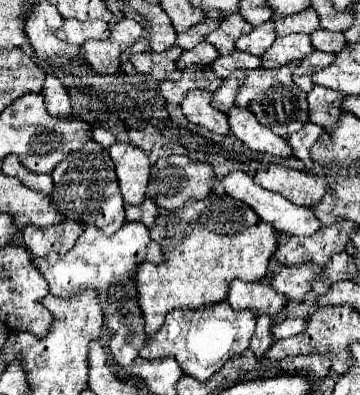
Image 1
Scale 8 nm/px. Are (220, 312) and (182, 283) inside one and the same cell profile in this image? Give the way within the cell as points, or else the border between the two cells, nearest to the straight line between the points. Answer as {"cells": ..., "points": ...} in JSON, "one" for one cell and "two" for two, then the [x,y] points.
{"cells":"two","points":[[148,336],[157,333],[163,326],[165,317],[175,309],[196,309],[227,300]]}

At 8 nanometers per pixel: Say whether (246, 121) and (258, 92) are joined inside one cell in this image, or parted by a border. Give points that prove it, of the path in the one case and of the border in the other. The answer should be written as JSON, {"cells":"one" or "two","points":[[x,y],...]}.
{"cells":"two","points":[[235,106],[252,111],[261,125],[271,129],[275,135],[286,138]]}

